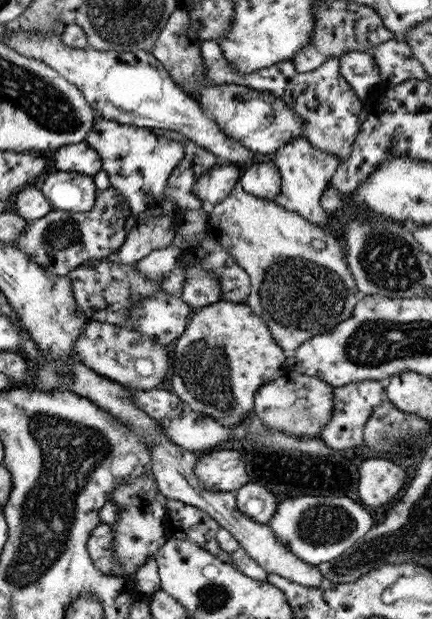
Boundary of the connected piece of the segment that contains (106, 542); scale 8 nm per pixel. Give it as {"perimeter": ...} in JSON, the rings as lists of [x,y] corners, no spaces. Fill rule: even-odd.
{"perimeter":[[[99,523],[89,535],[86,551],[93,566],[104,575],[113,576],[118,572],[116,560],[112,557],[112,526]]]}

